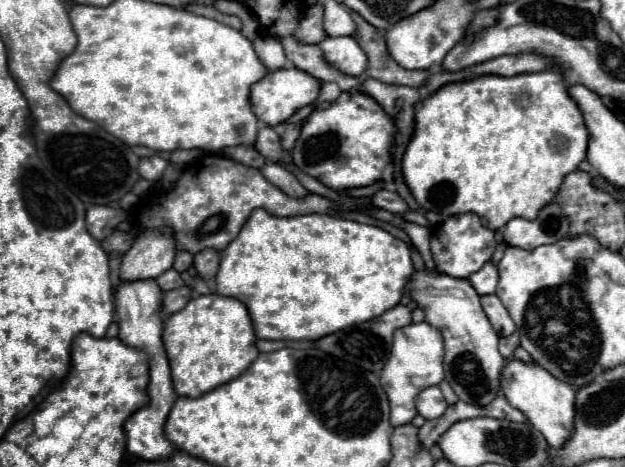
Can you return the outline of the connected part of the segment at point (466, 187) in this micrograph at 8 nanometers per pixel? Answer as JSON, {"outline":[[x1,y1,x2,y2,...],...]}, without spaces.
{"outline":[[541,71,541,73,523,73,523,75,515,75,515,77,483,75,473,81,449,83,449,85,441,87,439,91,435,91,433,95,429,95,427,99,419,101,419,105,415,105,415,131,413,131,413,137,407,145,407,149,405,149,405,155,401,161,401,171,403,171,405,185,409,187,411,195,415,197,415,201,419,203,421,209,435,211,443,217,449,217,455,213,475,213,475,215,479,215,483,225,487,225,487,229,497,231,513,217,527,217,527,219,537,217,539,209,543,209,543,205,549,205,555,199,555,193,557,193,563,177,567,173,575,171,577,165,585,159,587,139,589,139,589,135,587,135,587,129,583,123,583,115,581,115,579,107,575,105,575,101,569,97,567,83,563,81,561,73]]}

